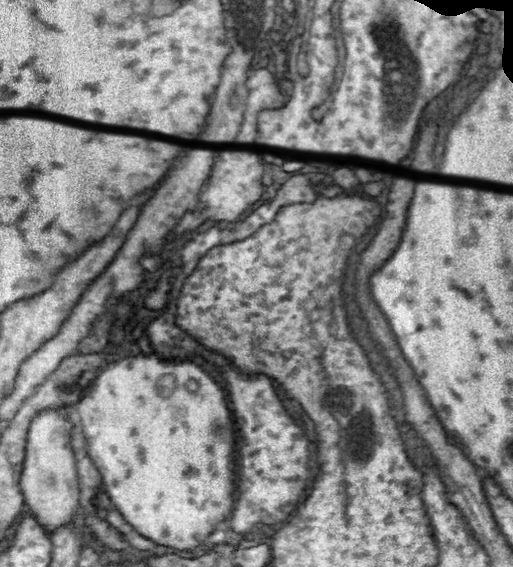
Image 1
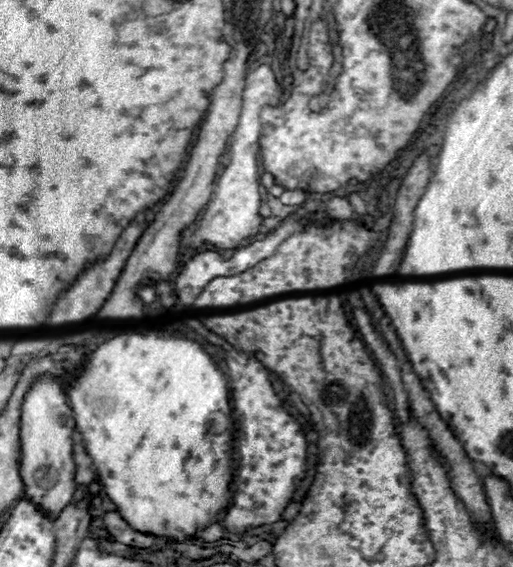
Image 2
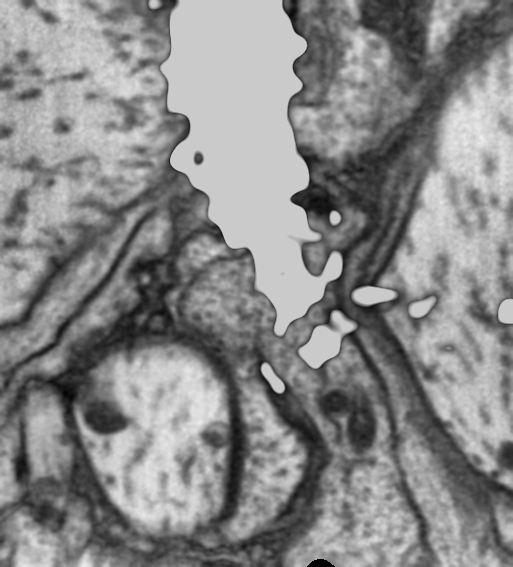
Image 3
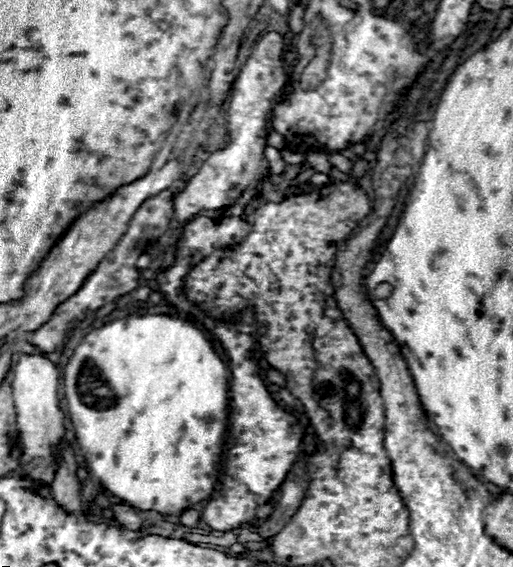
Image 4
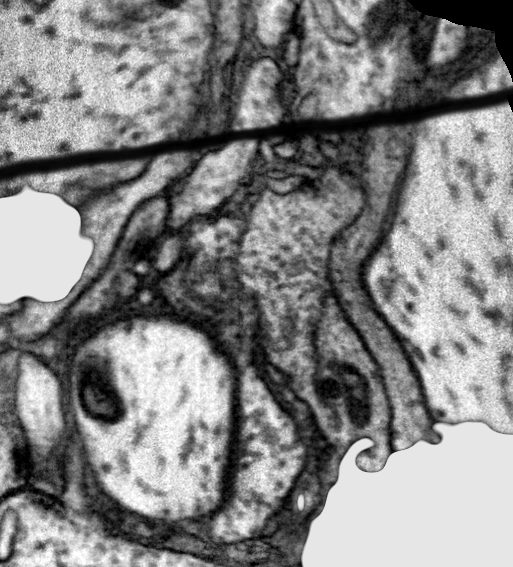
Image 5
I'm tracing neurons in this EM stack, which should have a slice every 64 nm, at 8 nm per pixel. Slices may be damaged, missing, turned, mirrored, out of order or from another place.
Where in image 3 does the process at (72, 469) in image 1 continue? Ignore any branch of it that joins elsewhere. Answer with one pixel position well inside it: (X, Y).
(51, 455)

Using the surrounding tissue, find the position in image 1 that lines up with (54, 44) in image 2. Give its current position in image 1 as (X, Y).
(52, 44)

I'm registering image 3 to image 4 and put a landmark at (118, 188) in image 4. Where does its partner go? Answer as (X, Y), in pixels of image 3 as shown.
(117, 209)

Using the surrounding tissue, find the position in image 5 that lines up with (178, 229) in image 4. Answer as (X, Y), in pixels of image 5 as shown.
(175, 229)

